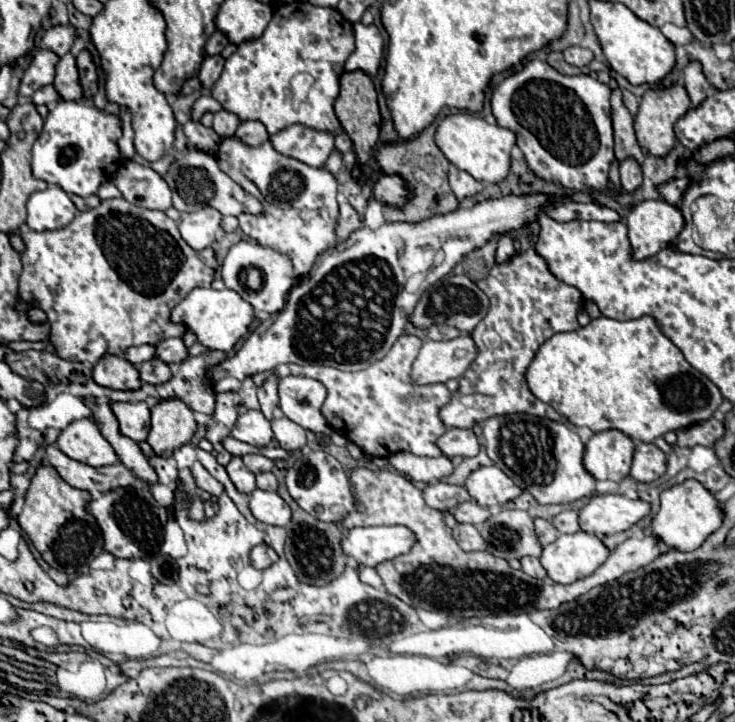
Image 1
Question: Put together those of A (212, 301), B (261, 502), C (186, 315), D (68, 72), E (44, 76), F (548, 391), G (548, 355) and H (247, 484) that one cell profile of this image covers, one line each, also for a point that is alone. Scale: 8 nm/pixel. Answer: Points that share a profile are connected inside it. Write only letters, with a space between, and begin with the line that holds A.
A C
B
D
E
F G
H

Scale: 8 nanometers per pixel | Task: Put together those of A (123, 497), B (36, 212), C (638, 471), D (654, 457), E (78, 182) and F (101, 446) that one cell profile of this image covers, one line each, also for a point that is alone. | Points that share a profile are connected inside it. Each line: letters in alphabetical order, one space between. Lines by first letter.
A
B
C D
E
F

